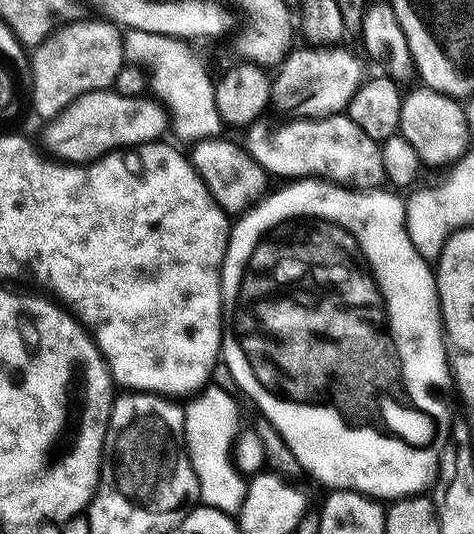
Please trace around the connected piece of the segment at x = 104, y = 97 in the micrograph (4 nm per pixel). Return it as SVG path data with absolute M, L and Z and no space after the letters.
M100 90L79 96L48 124L51 125L43 132L42 147L47 147L52 152L50 155L64 165L82 166L100 160L108 152L130 150L158 141L162 137L159 135L168 131L169 117L163 105L154 98L122 96L114 90Z

